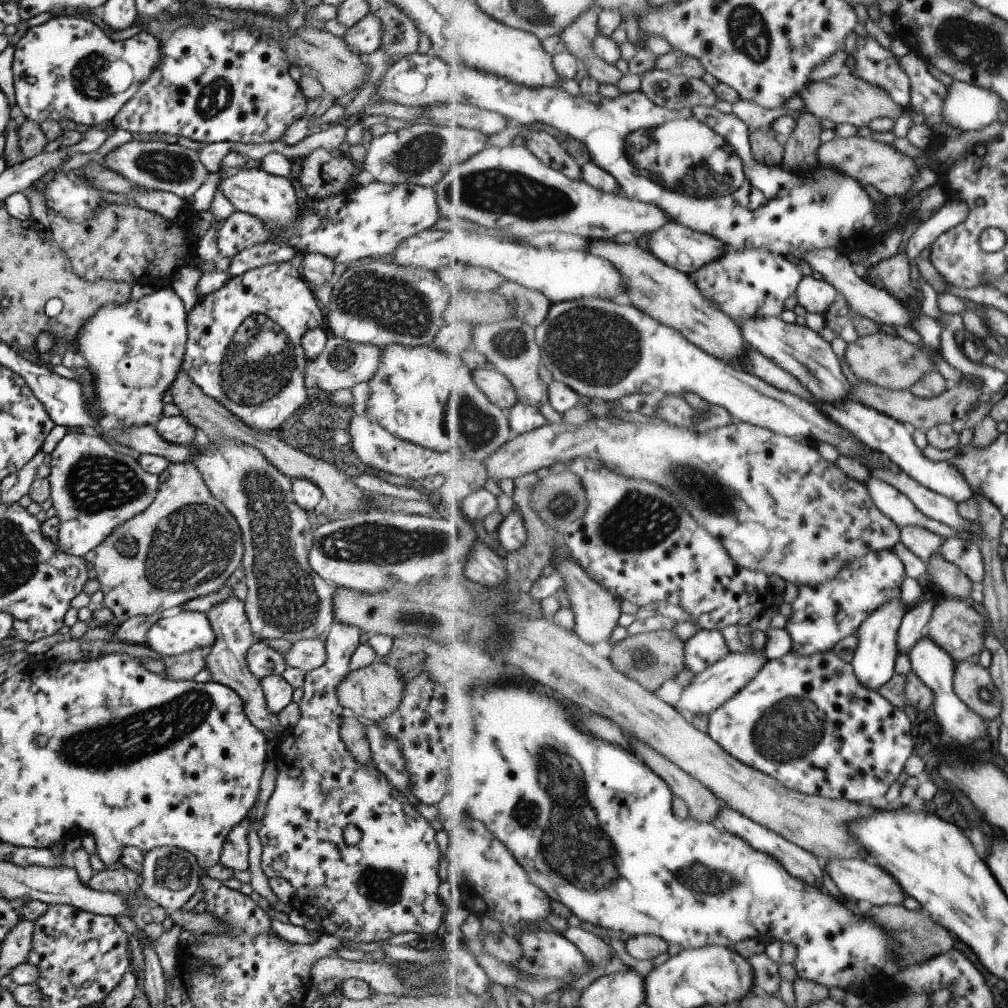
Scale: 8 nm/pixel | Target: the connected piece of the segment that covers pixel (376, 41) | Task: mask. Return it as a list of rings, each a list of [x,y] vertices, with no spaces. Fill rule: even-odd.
[[[367,14],[358,22],[355,22],[345,34],[343,42],[353,50],[355,54],[367,54],[374,52],[381,46],[381,20],[373,14]]]

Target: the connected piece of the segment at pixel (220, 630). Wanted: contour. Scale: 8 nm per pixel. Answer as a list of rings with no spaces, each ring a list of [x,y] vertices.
[[[229,596],[217,604],[213,604],[204,614],[208,619],[211,631],[214,635],[213,645],[207,650],[205,655],[205,670],[209,672],[211,681],[227,686],[233,690],[240,699],[243,713],[251,724],[262,729],[267,724],[277,724],[277,715],[271,714],[265,708],[263,692],[261,692],[260,680],[255,678],[247,669],[245,664],[245,654],[254,642],[254,635],[249,627],[249,620],[245,616],[244,604],[235,596]]]

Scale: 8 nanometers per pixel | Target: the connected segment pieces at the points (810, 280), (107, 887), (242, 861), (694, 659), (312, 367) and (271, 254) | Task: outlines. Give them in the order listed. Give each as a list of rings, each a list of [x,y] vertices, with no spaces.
[[[805,276],[797,290],[798,303],[807,313],[828,315],[828,308],[837,300],[839,290],[825,279],[817,280],[813,276]]]
[[[122,865],[115,870],[105,869],[95,872],[86,886],[98,892],[119,892],[121,896],[127,896],[129,892],[135,892],[139,887],[135,882],[137,879],[138,876],[133,870]]]
[[[246,816],[236,826],[233,826],[223,842],[219,861],[224,868],[238,871],[247,871],[247,822]]]
[[[701,630],[685,643],[688,669],[697,675],[727,658],[730,648],[719,630]]]
[[[326,332],[327,340],[324,350],[313,360],[305,359],[305,366],[302,370],[304,376],[311,376],[315,380],[315,386],[325,392],[333,393],[340,389],[350,389],[357,383],[368,382],[373,376],[384,346],[374,346],[373,344],[356,344],[343,338],[338,338]]]
[[[263,242],[241,250],[231,258],[231,264],[227,268],[227,274],[231,277],[244,274],[245,272],[269,266],[269,264],[281,264],[283,262],[296,264],[300,257],[295,248],[280,243]]]

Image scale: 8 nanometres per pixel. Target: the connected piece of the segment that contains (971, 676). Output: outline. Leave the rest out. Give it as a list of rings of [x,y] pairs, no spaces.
[[[955,661],[954,690],[957,696],[985,720],[999,720],[1004,699],[989,668],[978,663]]]

